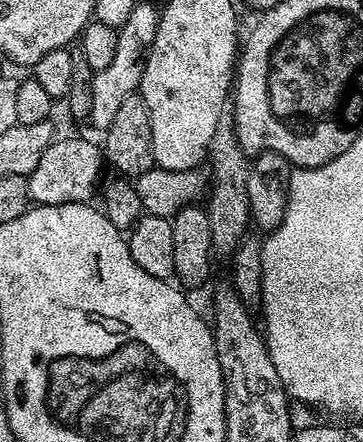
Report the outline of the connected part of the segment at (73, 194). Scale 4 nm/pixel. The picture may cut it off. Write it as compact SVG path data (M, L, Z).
M82 137L57 138L48 144L31 174L27 176L28 192L37 206L57 207L58 204L89 202L99 188L106 160L103 148Z

